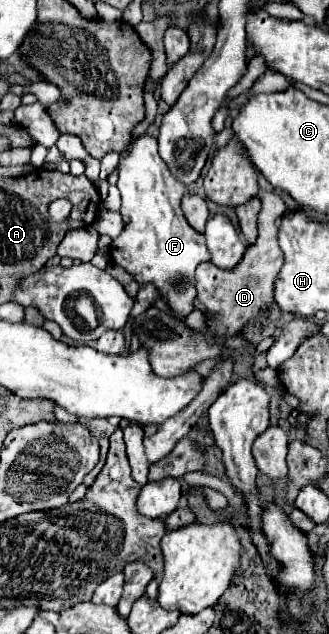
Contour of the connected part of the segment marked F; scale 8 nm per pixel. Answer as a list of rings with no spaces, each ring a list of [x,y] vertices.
[[[150,132],[132,136],[130,144],[122,152],[118,164],[118,190],[122,194],[120,214],[128,218],[128,224],[112,242],[110,256],[114,264],[126,268],[138,284],[152,282],[160,290],[162,298],[172,306],[174,316],[184,320],[184,316],[194,308],[194,270],[200,262],[210,260],[210,254],[204,234],[196,232],[180,210],[184,186],[170,174],[166,162],[162,162],[158,140]]]

